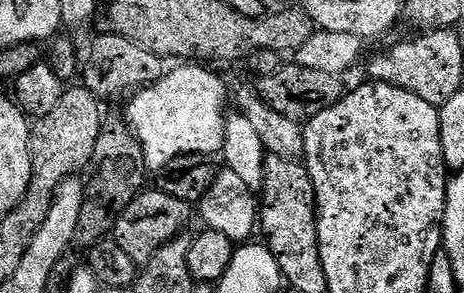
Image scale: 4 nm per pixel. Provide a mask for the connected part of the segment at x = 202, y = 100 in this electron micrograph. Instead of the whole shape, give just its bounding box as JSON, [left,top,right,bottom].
[126,64,230,172]

